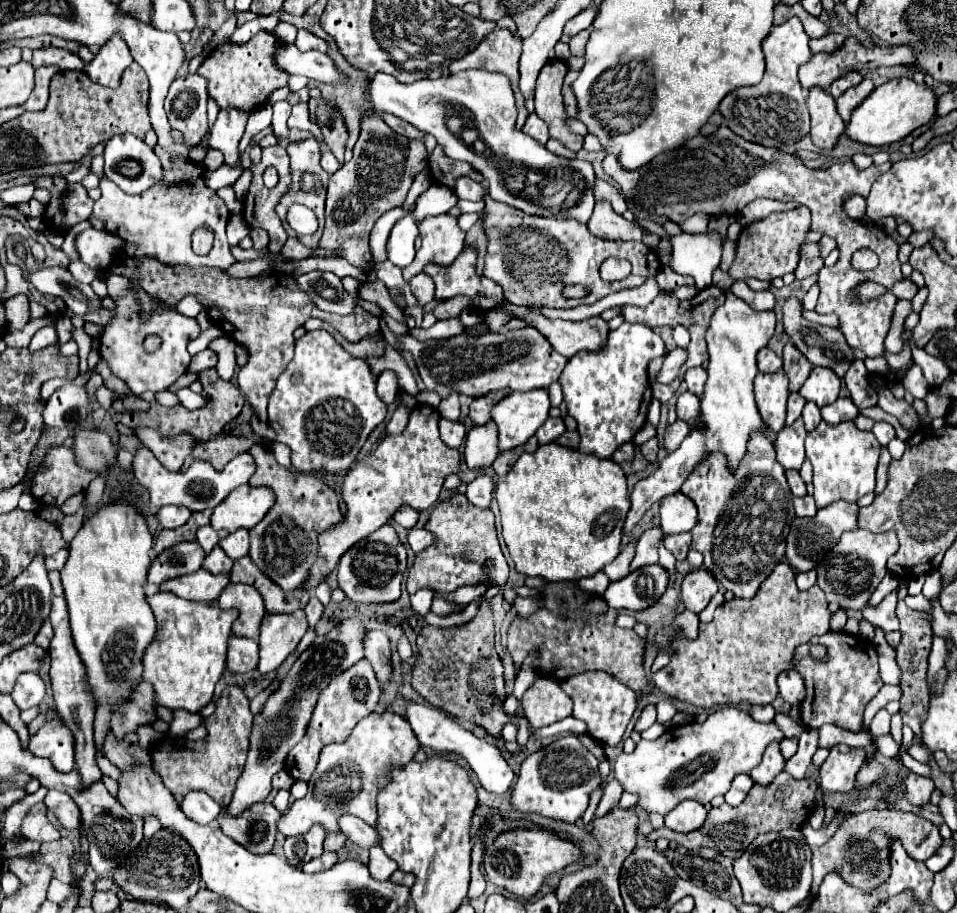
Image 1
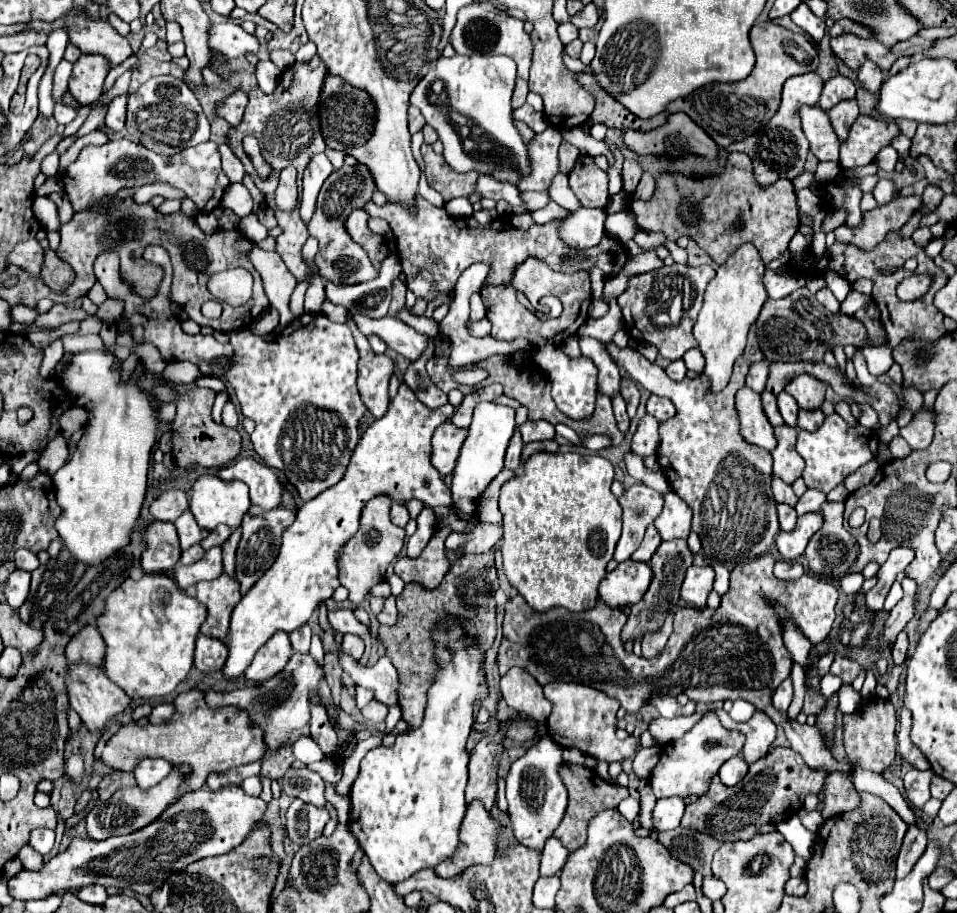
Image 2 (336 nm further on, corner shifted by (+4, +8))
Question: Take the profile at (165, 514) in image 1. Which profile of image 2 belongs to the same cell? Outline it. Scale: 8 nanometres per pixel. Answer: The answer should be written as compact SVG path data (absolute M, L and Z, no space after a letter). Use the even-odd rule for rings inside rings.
M166 490L150 504L150 514L160 522L174 522L186 508L188 508L186 492Z

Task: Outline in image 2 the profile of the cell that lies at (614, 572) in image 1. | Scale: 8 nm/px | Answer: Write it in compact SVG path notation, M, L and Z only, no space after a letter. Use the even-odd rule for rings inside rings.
M636 484L624 490L624 494L618 498L622 510L624 510L624 528L622 536L618 540L614 558L616 562L630 560L632 552L640 546L646 526L650 526L664 506L664 496L648 486Z

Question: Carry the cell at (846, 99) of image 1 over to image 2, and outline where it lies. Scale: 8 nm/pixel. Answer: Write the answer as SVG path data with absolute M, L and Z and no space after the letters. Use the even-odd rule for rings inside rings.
M844 100L838 106L834 106L828 112L828 116L830 116L832 128L834 128L836 136L838 136L838 140L846 142L848 130L850 130L850 126L854 124L854 120L858 116L858 104L856 104L856 100Z

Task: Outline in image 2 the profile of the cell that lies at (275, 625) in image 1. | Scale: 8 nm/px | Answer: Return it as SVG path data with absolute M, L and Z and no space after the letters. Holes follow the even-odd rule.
M276 632L258 652L252 664L246 670L246 678L252 682L266 682L272 678L272 674L278 674L288 664L288 658L292 656L292 646L288 640L288 634Z

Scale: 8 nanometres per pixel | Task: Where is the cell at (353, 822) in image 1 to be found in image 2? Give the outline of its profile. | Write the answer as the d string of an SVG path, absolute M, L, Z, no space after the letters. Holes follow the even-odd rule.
M290 768L282 778L280 778L280 786L282 790L292 796L292 798L300 798L304 802L310 802L318 808L324 808L326 806L326 800L324 800L324 780L308 770L308 768Z

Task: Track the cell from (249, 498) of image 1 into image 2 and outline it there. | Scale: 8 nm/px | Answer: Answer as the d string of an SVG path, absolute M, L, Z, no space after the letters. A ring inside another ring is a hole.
M204 474L192 484L190 512L200 528L212 530L218 524L226 524L234 530L248 508L250 498L244 482L224 482L218 476Z

